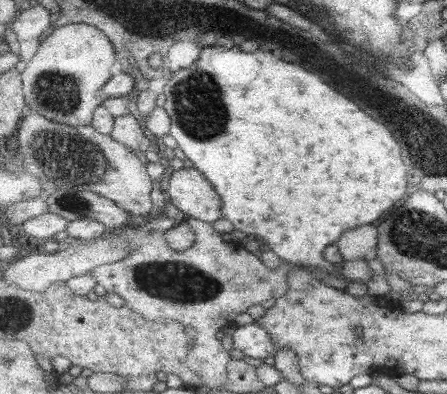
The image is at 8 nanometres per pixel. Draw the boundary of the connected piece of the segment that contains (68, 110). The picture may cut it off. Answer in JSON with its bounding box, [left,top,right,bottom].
[22,23,117,126]

